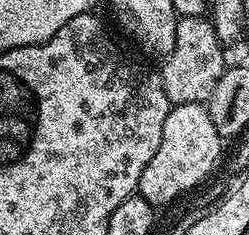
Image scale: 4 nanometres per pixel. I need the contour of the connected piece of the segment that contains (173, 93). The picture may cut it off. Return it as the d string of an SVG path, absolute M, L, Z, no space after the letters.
M182 16L175 26L175 46L164 53L159 67L163 90L170 105L205 104L226 70L225 49L212 20L205 16Z

